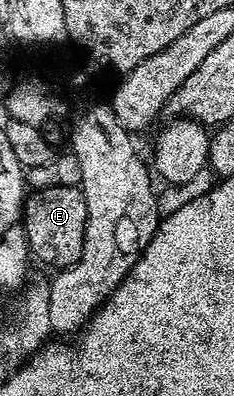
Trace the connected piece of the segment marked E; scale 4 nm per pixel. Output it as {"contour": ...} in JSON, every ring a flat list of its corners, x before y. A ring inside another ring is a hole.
{"contour":[[80,186,34,190,23,203,23,226,36,262,38,259,41,263,50,263,53,269,75,265,83,253,83,237,87,229,87,201]]}

